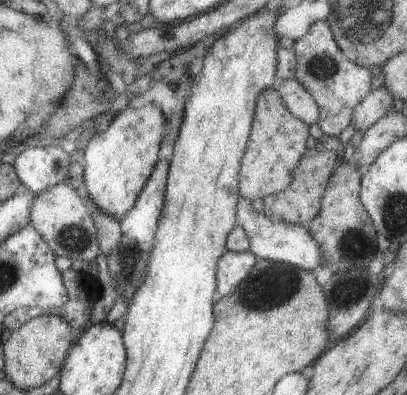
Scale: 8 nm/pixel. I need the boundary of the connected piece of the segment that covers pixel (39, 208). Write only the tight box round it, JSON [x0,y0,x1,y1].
[30,182,100,263]

